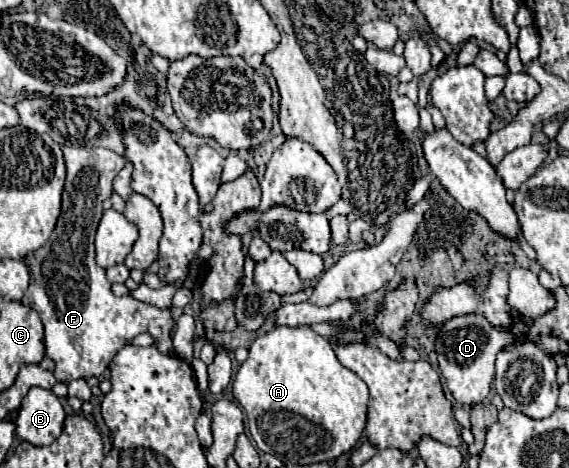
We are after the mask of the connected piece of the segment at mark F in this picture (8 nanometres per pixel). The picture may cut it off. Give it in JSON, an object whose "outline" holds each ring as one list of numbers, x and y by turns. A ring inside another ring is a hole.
{"outline":[[63,147,65,155,65,165,67,165,67,181,65,181,65,191,63,191,63,205,61,205,61,217,49,237,49,241,37,251,41,259,31,257,31,253,25,257,25,263,31,273,29,289,25,297,21,299,23,305,31,307,33,311,39,313,43,327,45,327,45,355,55,361,55,377,57,381,69,383,73,379,81,377,99,377,115,357,119,349,123,349,135,335,139,333,149,333,155,339,155,347,165,353,173,355,173,345,171,345,171,331,175,327,171,309,159,309,155,305,137,301,133,297,117,297,111,291,111,283,105,277,105,269,95,263,95,247,93,247,93,237,99,225,99,219,103,215,103,201,111,197,113,193,113,179,115,175,125,167,125,157,119,153,113,153,103,147]]}

